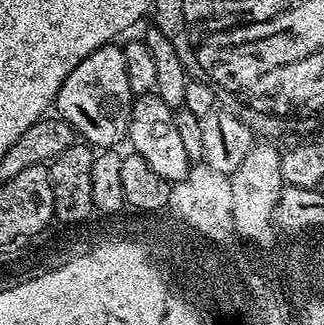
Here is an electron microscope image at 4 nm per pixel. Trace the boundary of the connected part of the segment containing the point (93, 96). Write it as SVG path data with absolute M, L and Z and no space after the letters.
M110 44L95 48L91 56L75 64L75 72L71 72L71 76L63 80L63 88L59 88L55 110L80 137L81 134L85 137L82 139L88 145L113 148L118 145L116 142L126 141L134 97L131 84L127 84L127 67L123 64L121 46Z

